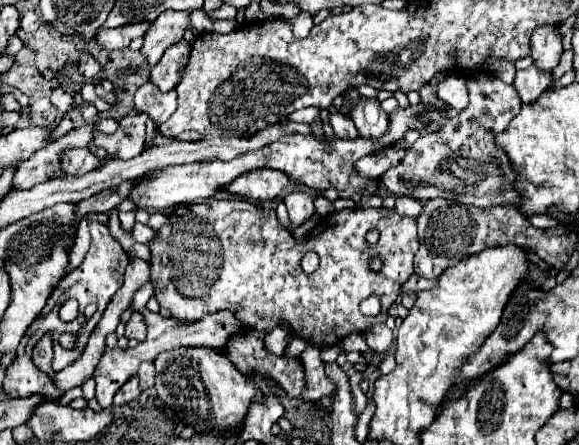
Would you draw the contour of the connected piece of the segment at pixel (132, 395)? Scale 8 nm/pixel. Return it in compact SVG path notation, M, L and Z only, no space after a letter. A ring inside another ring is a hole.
M131 377L131 379L129 379L129 381L127 381L127 383L125 383L117 393L115 393L113 405L115 405L115 407L125 405L125 403L137 399L139 393L141 393L141 389L139 389L139 379L137 379L137 377Z

